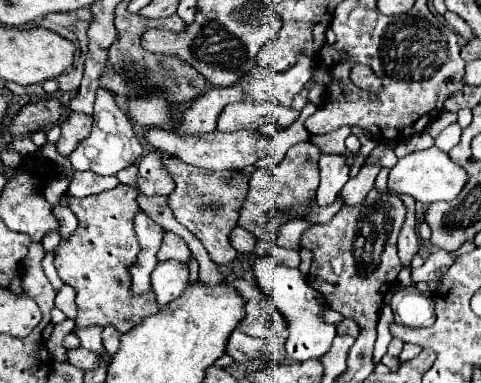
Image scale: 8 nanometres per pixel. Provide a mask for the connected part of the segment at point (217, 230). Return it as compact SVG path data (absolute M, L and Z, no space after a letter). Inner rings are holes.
M165 157L163 167L175 181L173 193L167 195L167 205L173 209L175 219L203 243L213 263L231 265L233 259L237 257L237 251L229 241L229 233L237 227L239 209L245 201L245 195L249 193L249 175L243 171L205 171L195 165L181 163L181 159L177 157ZM207 203L219 203L221 211L217 213L201 211L201 205Z

